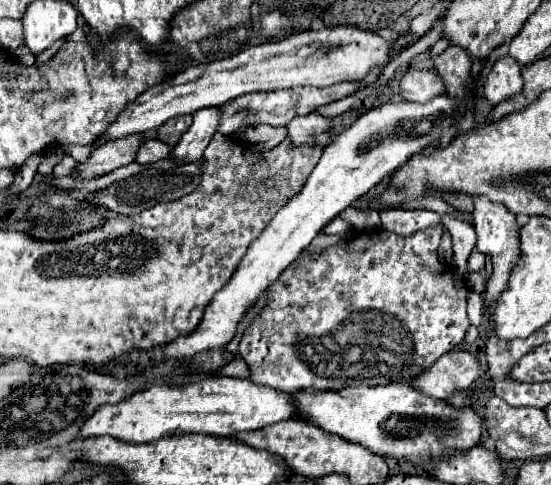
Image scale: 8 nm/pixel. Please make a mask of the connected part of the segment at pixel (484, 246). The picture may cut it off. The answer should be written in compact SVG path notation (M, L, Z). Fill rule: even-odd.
M472 195L472 201L474 201L474 215L476 215L476 235L478 235L478 243L476 247L484 253L484 255L490 255L492 259L492 265L494 265L494 271L488 279L488 289L486 289L486 301L488 301L488 315L492 313L494 309L494 303L498 299L498 295L506 289L506 283L508 283L508 277L510 277L510 271L512 267L516 265L516 259L518 259L518 249L520 249L520 227L516 223L516 215L500 205L500 203L492 203L488 201L488 197L484 195Z

